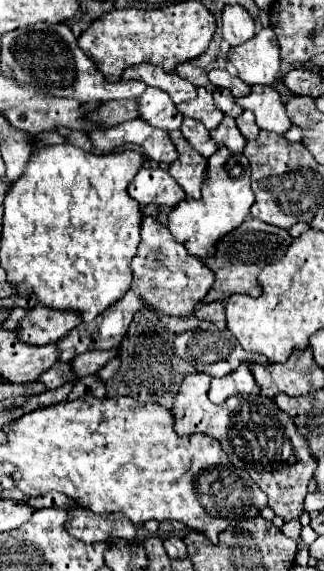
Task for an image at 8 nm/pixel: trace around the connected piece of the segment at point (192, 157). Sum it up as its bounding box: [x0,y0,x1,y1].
[169,131,207,199]

